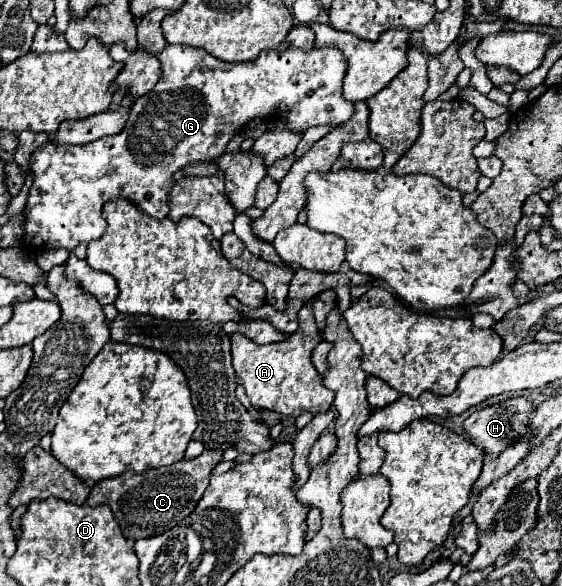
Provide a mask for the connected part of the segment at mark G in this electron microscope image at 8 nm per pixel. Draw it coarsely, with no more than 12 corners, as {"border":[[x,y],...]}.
{"border":[[166,46],[124,130],[32,154],[22,246],[74,250],[252,118],[342,126],[340,48]]}

